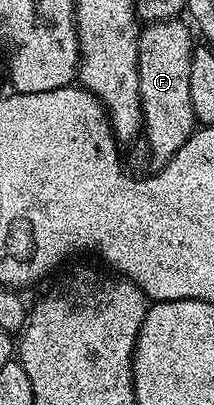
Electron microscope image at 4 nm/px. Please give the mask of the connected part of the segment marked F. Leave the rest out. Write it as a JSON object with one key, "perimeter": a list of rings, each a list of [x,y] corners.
{"perimeter":[[[185,19],[155,20],[147,23],[138,34],[138,99],[142,106],[144,136],[150,139],[150,160],[154,166],[167,164],[196,131],[192,93],[188,74],[192,74],[192,54],[196,41],[190,37],[191,25]]]}

